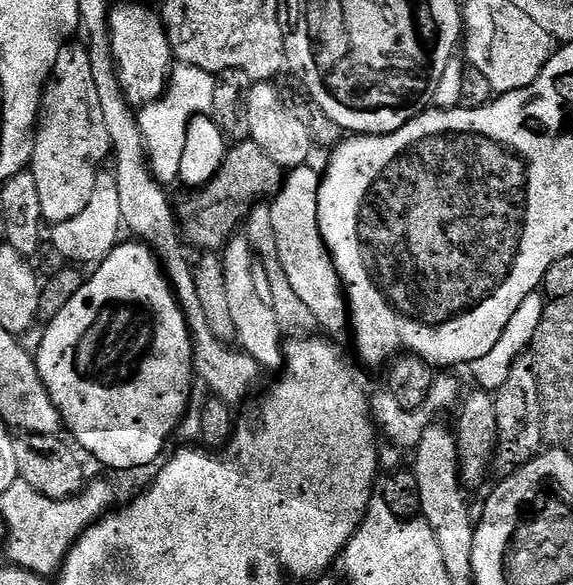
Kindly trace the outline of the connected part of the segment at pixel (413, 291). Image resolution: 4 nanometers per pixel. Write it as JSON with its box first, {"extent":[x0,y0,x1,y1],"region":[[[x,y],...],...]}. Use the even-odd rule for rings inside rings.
{"extent":[353,127,533,327],"region":[[[445,127],[445,131],[433,131],[433,135],[421,135],[421,139],[413,139],[413,143],[405,143],[373,179],[369,179],[369,187],[365,187],[365,195],[361,195],[361,203],[357,203],[357,223],[353,223],[353,231],[357,231],[357,255],[361,255],[361,267],[365,267],[365,275],[369,275],[369,283],[373,283],[373,291],[381,295],[381,303],[393,311],[393,315],[401,315],[405,323],[417,323],[417,327],[449,327],[449,323],[457,323],[457,319],[465,319],[465,315],[473,315],[473,311],[481,311],[509,279],[513,279],[513,271],[517,271],[517,259],[525,255],[521,247],[525,247],[525,231],[529,231],[529,175],[533,175],[533,163],[529,163],[529,155],[521,151],[521,147],[513,147],[513,143],[505,143],[505,139],[493,139],[493,135],[485,135],[485,131],[457,131],[457,127]]]}

